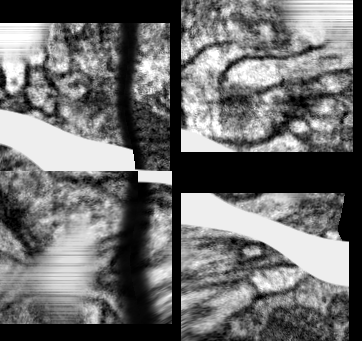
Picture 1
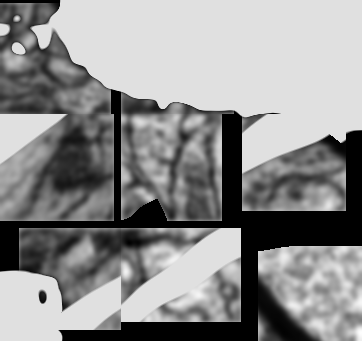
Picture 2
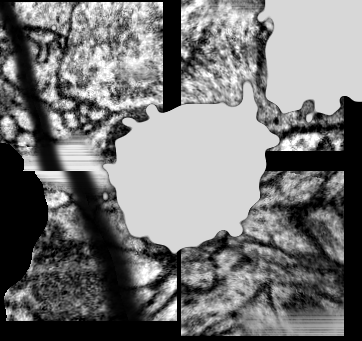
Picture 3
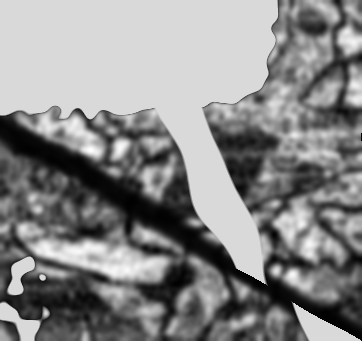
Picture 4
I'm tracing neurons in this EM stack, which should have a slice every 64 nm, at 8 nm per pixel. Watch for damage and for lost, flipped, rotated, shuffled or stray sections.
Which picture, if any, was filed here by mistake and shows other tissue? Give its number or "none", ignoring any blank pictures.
none

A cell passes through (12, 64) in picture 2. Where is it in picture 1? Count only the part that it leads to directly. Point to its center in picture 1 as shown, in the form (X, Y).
(14, 68)

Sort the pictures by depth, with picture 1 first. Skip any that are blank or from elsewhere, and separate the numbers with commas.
1, 3, 4, 2

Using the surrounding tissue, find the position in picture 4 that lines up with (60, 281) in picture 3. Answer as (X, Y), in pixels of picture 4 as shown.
(23, 305)

